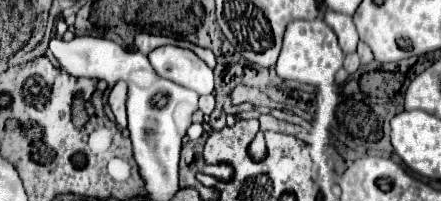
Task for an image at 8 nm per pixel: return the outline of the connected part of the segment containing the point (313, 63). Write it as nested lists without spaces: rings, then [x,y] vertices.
[[[296,19],[286,27],[282,51],[276,63],[276,73],[280,79],[292,79],[300,83],[308,83],[314,87],[322,85],[334,85],[334,75],[342,67],[344,53],[338,45],[338,39],[334,37],[334,31],[326,25],[324,19]]]

